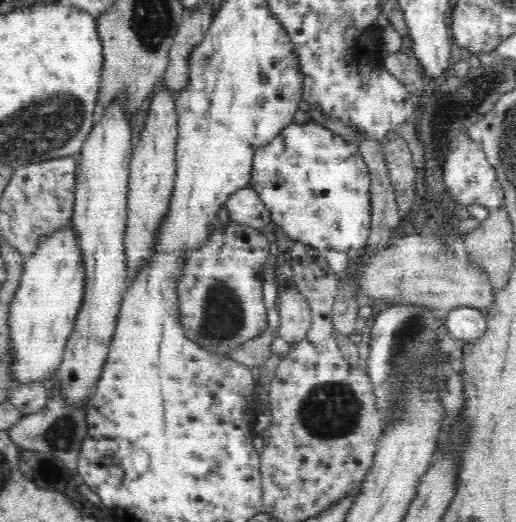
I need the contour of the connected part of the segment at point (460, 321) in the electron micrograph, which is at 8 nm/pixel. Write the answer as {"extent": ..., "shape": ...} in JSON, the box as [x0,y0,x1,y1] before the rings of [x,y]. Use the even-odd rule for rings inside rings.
{"extent":[445,306,487,347],"shape":[[[471,306],[450,310],[445,317],[445,324],[451,329],[452,336],[465,341],[468,347],[487,329],[486,317],[482,315],[481,309]]]}

